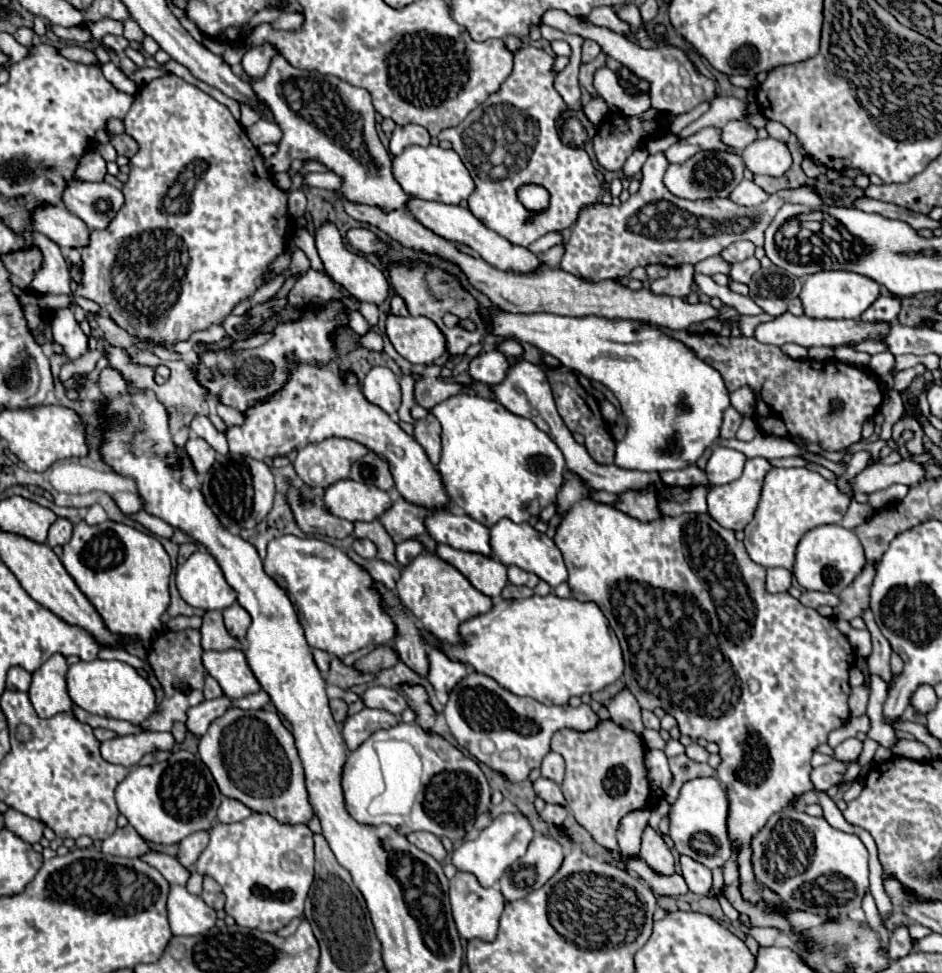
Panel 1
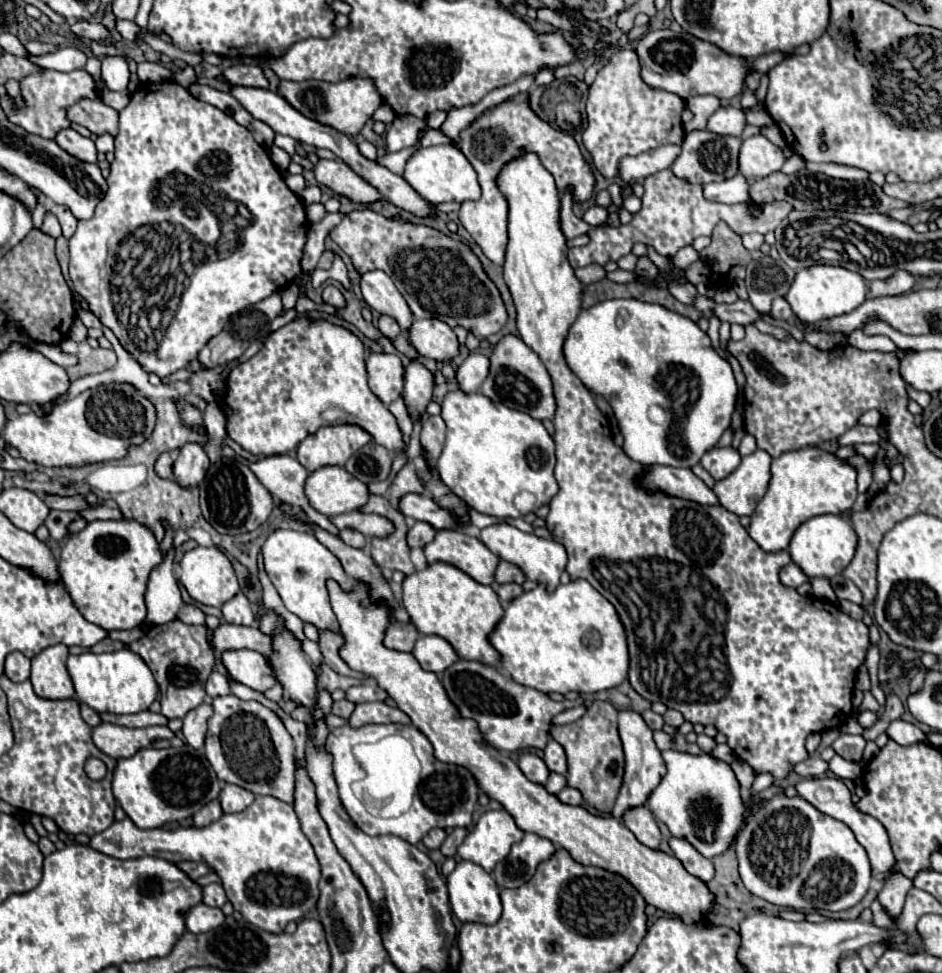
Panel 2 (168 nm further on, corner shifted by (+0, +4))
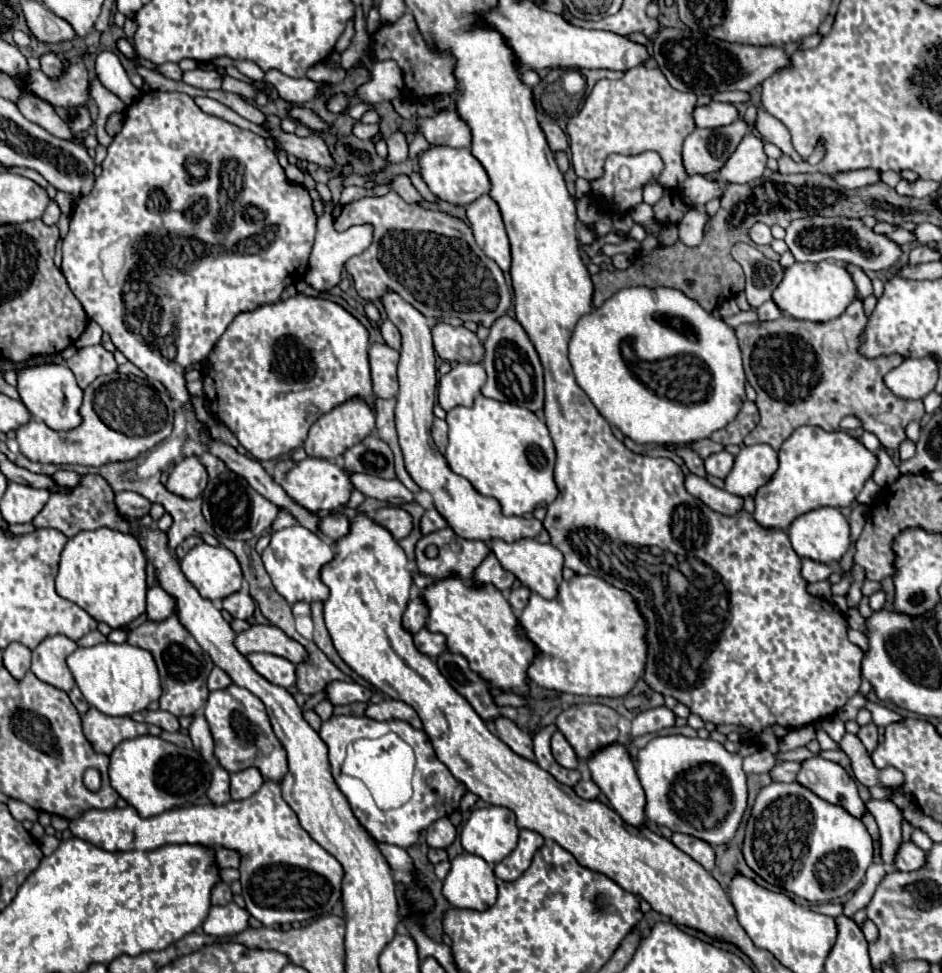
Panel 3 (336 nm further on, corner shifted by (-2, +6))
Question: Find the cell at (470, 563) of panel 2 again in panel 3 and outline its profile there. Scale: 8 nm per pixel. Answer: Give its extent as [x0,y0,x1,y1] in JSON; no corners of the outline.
[416,528,490,582]

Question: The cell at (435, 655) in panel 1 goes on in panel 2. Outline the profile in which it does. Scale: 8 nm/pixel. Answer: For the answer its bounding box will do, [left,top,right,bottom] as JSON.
[412,636,460,674]

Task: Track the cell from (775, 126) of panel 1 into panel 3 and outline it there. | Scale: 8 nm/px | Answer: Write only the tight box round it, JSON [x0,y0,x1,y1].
[682,118,748,176]

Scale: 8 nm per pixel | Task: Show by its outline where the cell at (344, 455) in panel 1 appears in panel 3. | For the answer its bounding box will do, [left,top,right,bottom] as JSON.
[304,398,374,460]

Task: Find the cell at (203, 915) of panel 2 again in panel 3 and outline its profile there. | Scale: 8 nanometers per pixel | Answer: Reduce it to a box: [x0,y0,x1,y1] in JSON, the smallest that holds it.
[202,902,250,936]

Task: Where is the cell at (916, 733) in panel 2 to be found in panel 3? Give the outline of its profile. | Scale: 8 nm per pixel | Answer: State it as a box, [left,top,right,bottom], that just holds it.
[866,702,902,726]

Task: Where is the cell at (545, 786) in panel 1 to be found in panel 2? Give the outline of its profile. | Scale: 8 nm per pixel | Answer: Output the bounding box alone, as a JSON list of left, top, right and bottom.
[518,754,550,786]

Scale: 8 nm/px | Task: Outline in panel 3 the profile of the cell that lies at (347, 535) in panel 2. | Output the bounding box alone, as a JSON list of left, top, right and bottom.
[318,514,348,542]

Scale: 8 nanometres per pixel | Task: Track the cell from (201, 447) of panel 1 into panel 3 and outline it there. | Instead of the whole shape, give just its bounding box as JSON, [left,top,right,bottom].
[166,456,208,500]

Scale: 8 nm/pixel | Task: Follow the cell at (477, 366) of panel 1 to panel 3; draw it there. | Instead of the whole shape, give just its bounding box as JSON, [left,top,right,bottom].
[438,364,484,412]

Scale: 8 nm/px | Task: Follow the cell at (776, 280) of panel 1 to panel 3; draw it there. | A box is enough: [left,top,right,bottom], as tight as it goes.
[732,244,784,308]

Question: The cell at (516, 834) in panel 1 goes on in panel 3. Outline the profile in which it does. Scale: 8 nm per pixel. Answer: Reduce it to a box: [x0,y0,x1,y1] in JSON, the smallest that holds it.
[460,806,518,866]

